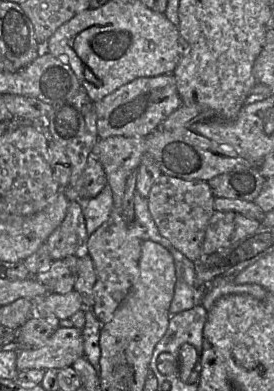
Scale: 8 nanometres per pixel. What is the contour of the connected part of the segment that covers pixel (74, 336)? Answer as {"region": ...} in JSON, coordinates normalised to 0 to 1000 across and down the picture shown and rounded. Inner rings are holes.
{"region":[[[215,836],[139,887],[62,900],[66,949],[106,944],[219,946],[259,936],[307,908],[299,847],[274,836]]]}

